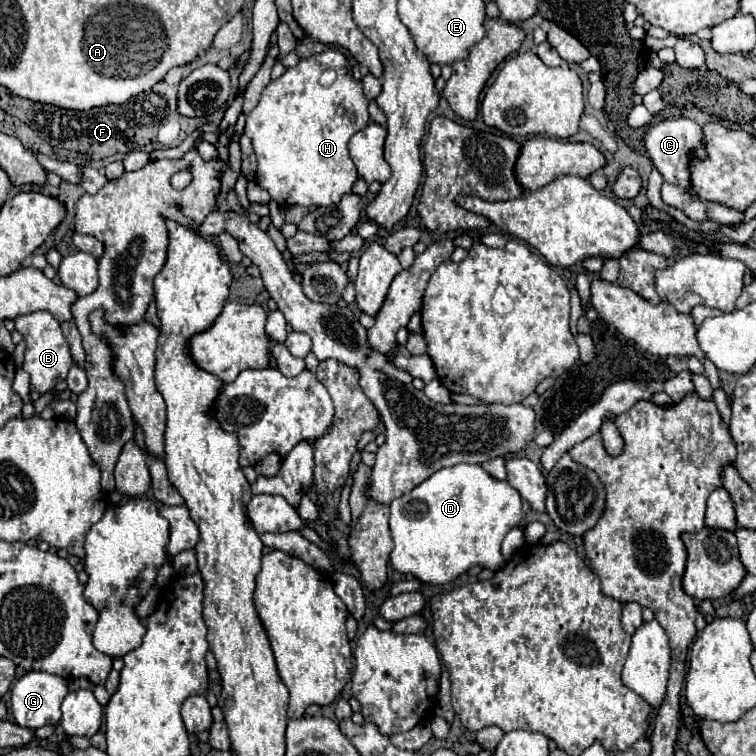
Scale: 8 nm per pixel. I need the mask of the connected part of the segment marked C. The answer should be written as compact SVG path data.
M678 117L678 119L664 119L656 125L652 125L644 135L644 145L646 145L648 157L652 159L654 167L662 173L664 181L688 189L690 187L690 173L688 173L690 151L694 149L694 157L704 157L700 139L702 139L702 127L698 123L694 123L692 119Z

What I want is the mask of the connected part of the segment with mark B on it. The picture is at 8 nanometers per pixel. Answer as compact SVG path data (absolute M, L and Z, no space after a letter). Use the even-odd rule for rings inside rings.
M36 311L30 315L20 315L14 319L16 329L22 333L26 341L26 357L24 357L24 371L30 373L30 385L38 393L48 393L54 389L58 381L64 381L70 365L72 365L72 353L70 345L60 329L60 323L48 313L48 311Z

